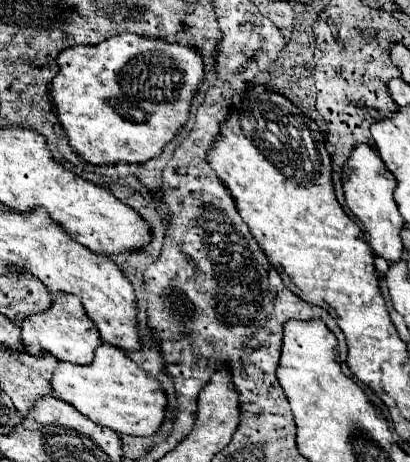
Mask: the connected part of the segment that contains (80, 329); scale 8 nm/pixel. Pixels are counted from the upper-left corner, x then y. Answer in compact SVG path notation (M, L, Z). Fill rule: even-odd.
M56 293L52 297L52 305L42 313L34 313L26 317L20 329L22 329L22 345L28 353L48 351L56 359L82 363L82 365L90 363L94 357L94 349L102 345L100 333L96 325L90 321L90 317L84 313L80 299L70 293Z

